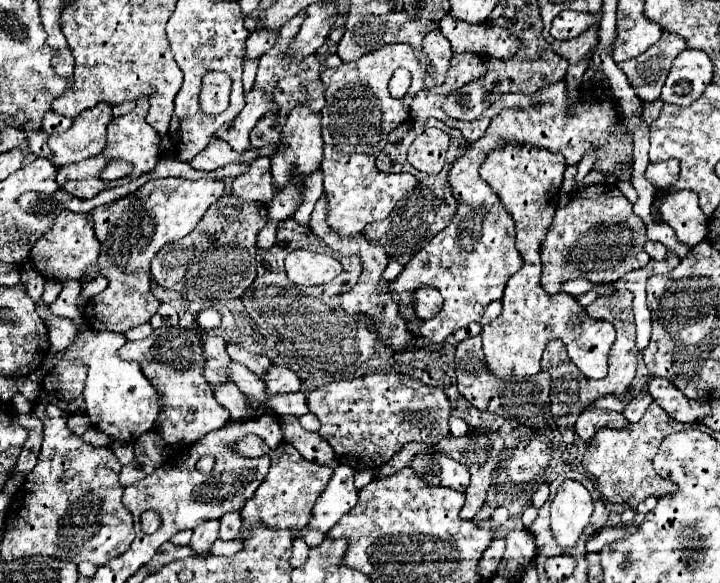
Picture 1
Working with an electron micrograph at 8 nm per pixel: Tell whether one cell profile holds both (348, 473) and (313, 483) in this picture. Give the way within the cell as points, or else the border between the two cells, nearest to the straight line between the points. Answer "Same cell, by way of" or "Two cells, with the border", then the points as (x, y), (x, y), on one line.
Two cells, with the border (304, 529), (311, 519), (313, 506), (316, 504), (317, 498), (325, 491), (330, 479), (333, 477), (334, 467)

